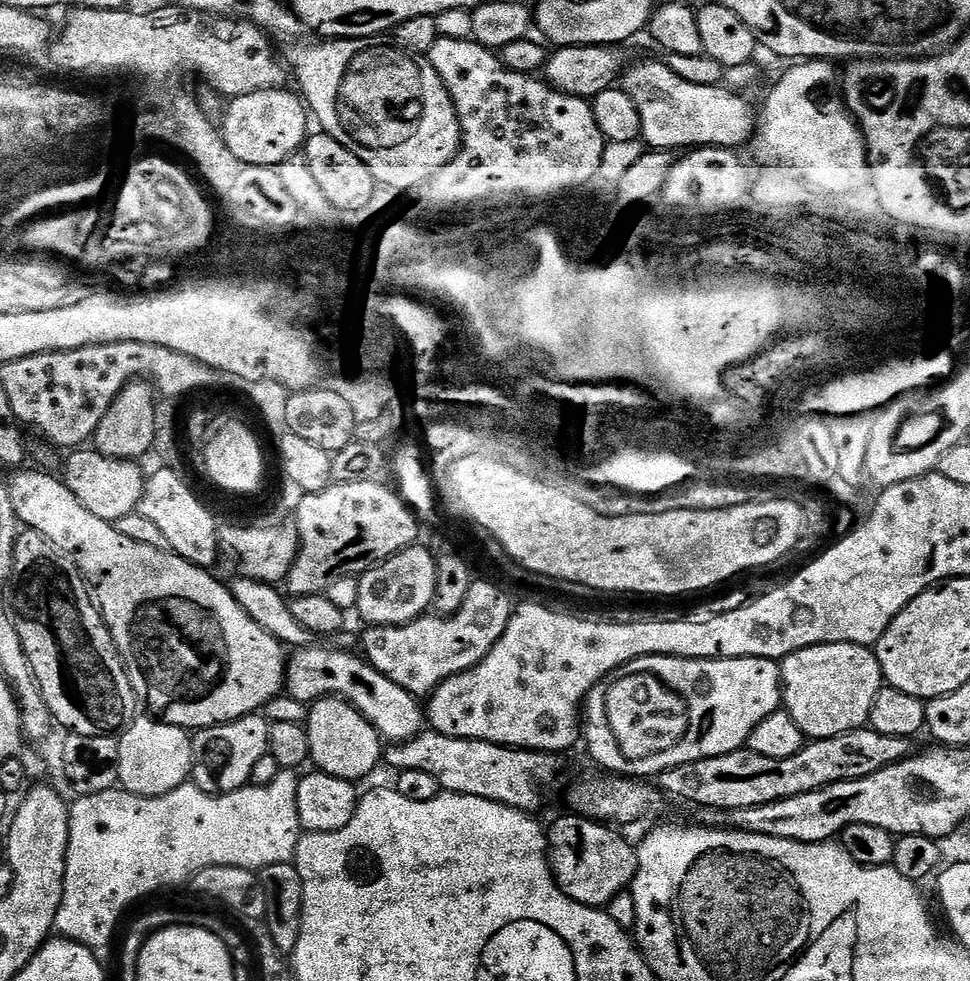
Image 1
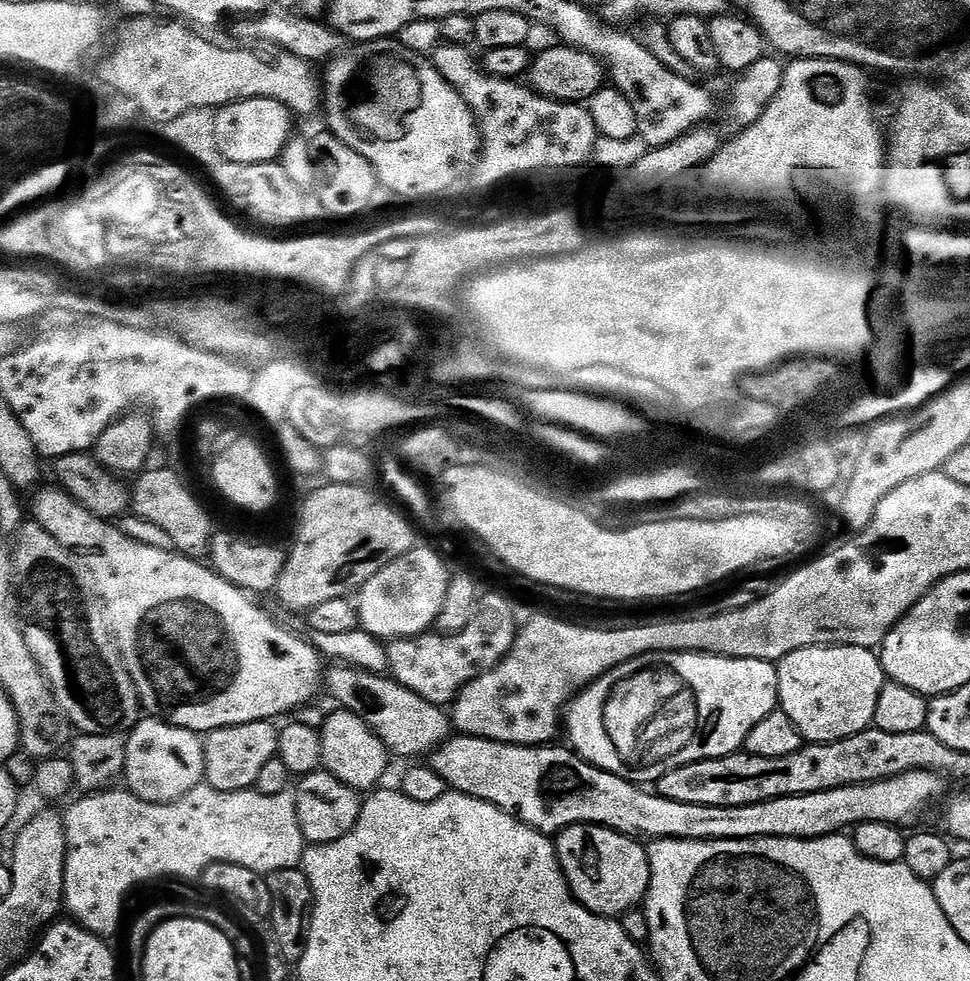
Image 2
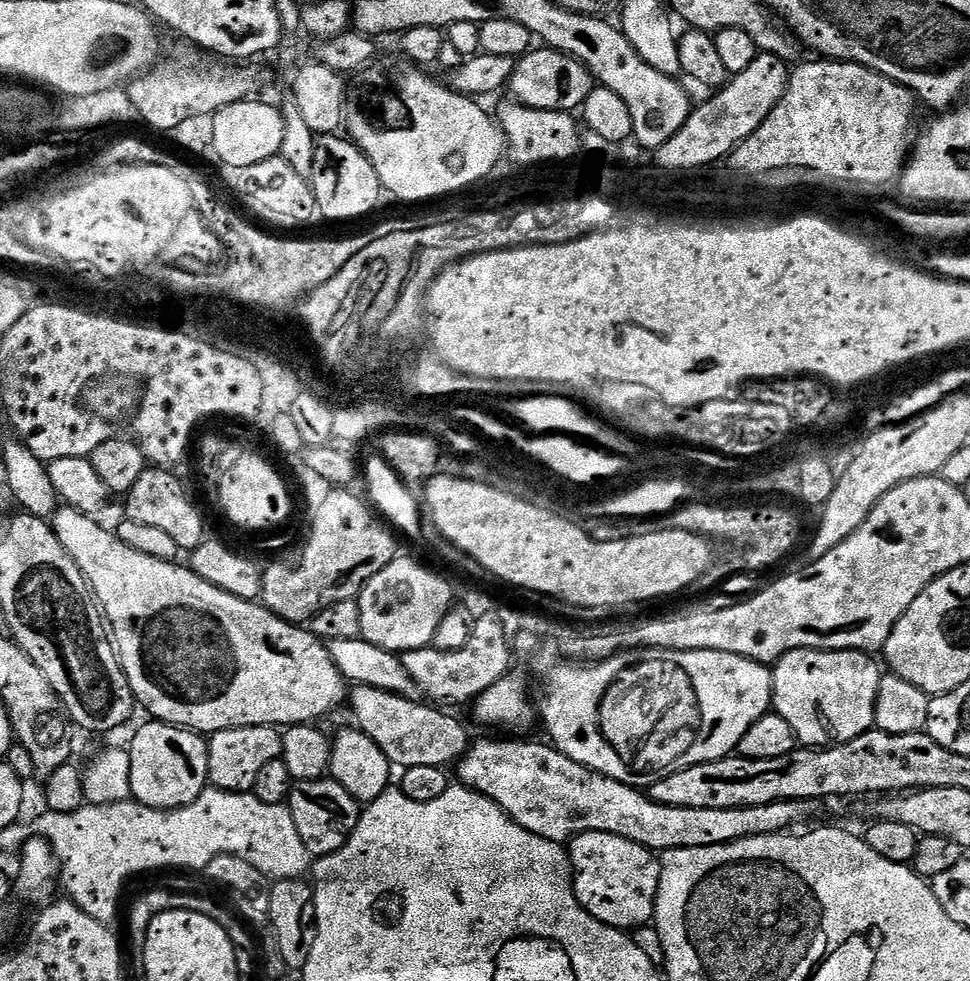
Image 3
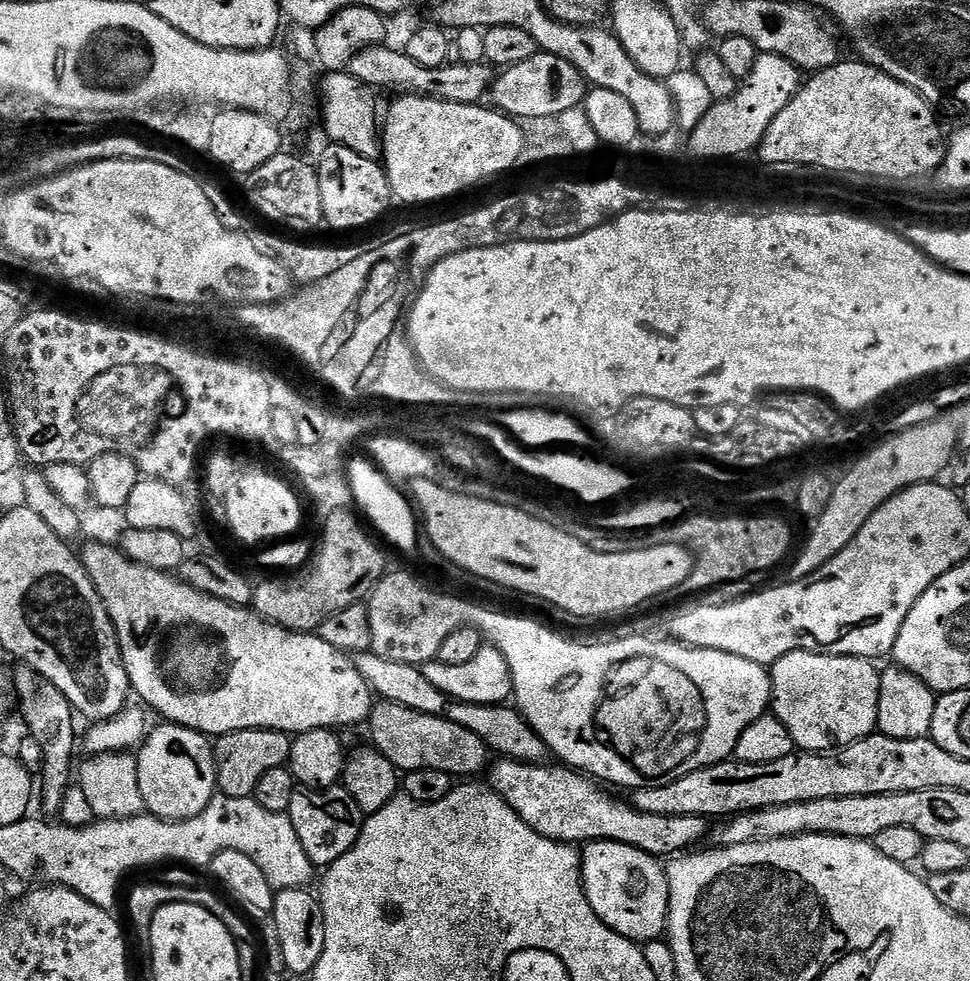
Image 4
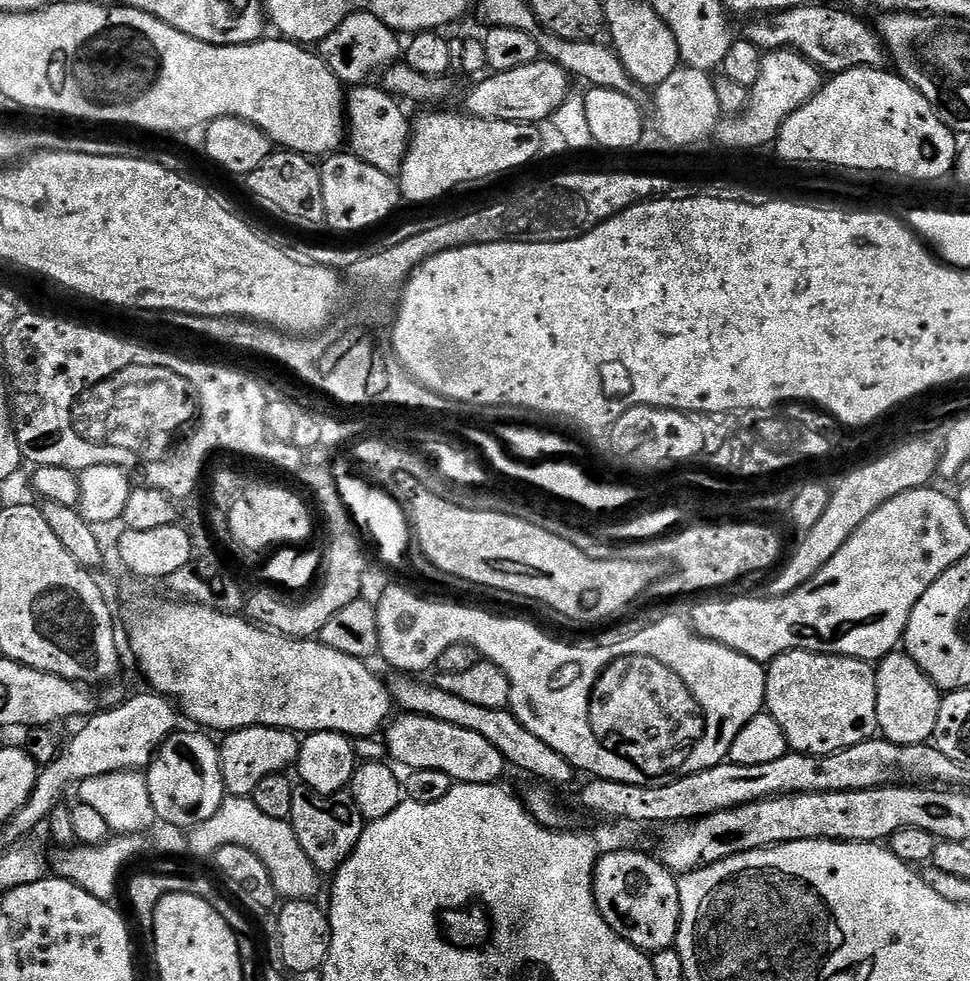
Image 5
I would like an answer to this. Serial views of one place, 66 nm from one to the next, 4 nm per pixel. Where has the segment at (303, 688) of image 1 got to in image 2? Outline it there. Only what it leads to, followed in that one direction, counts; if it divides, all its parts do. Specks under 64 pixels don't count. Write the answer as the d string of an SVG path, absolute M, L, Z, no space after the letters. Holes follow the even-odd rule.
M347 666L329 668L332 669L329 672L327 669L322 676L326 692L328 688L329 694L340 703L337 705L343 711L358 714L358 718L362 718L362 722L374 730L374 734L388 747L393 757L420 758L448 739L450 716L441 705L426 702L426 698L418 698L418 694L406 690L406 686L379 672L363 672Z

